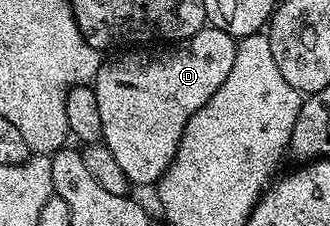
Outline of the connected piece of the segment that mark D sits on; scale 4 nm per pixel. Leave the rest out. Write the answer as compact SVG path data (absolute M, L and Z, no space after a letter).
M212 24L205 25L194 36L163 48L132 48L129 54L101 61L94 89L98 96L98 113L102 115L102 142L113 153L118 167L122 168L127 181L151 187L170 168L178 152L178 144L190 116L198 112L222 88L230 68L234 68L237 39Z

